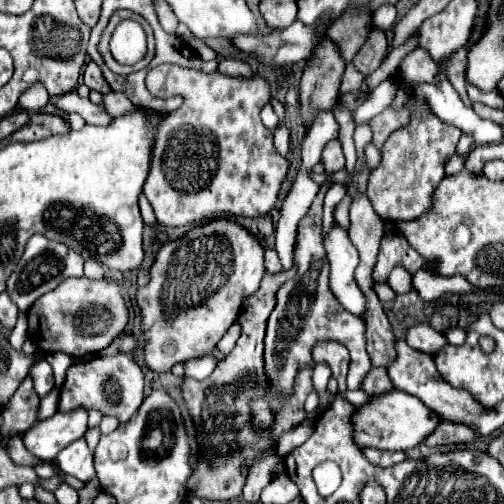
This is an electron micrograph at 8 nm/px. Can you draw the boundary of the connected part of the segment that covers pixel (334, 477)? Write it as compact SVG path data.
M322 462L314 468L314 482L318 486L318 494L320 496L330 496L332 492L336 492L336 488L342 482L342 474L340 468L334 462Z

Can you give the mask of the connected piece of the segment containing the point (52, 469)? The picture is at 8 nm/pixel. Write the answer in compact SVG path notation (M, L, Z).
M40 462L40 464L34 466L34 470L36 470L36 474L38 474L40 478L52 478L52 476L56 476L58 466L56 466L54 462Z

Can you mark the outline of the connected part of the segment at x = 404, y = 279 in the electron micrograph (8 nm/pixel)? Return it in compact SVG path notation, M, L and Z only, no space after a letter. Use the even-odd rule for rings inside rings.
M398 266L396 270L392 270L388 284L396 294L406 294L412 290L412 276L402 266Z

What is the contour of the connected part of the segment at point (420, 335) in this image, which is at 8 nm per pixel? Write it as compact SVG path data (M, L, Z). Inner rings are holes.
M418 322L414 324L410 330L408 330L408 338L406 338L408 346L420 350L420 352L426 352L426 354L436 354L442 346L448 344L446 336L436 332L430 324L426 322Z

